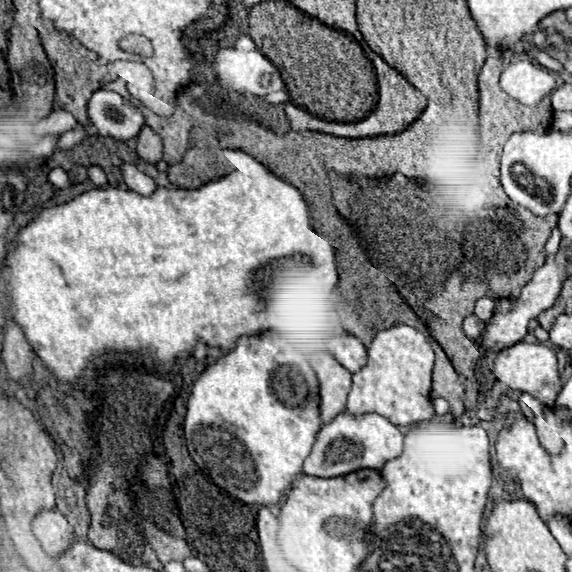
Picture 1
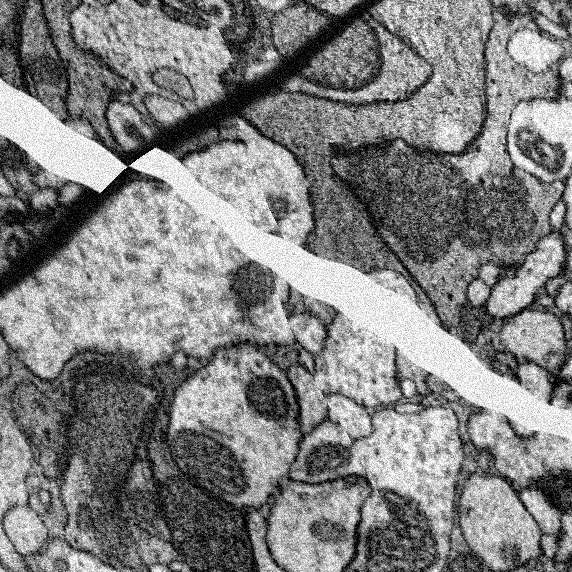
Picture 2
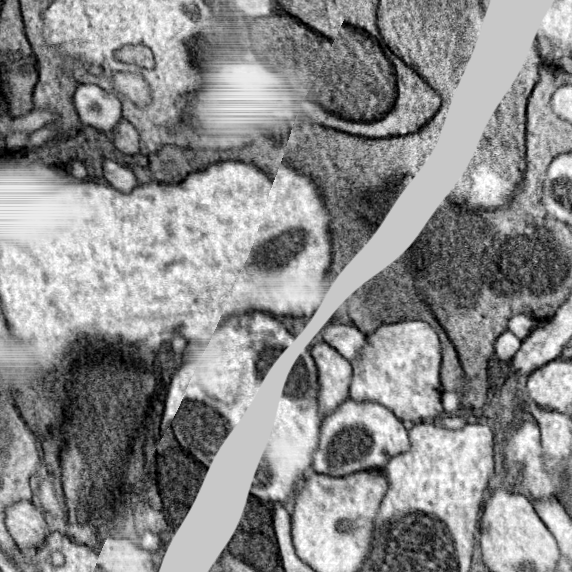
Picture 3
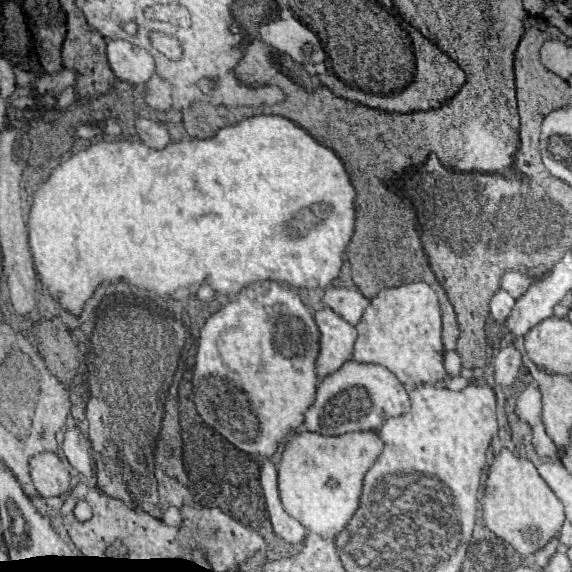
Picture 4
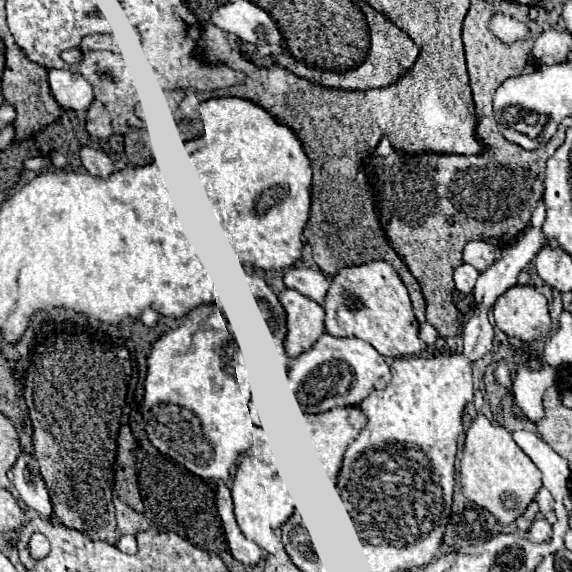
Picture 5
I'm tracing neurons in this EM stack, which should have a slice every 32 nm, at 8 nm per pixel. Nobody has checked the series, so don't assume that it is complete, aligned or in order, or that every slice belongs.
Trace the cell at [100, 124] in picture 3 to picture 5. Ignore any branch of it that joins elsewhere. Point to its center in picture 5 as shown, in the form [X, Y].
[72, 91]

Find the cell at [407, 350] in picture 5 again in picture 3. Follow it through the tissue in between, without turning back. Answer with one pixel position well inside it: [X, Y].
[399, 367]

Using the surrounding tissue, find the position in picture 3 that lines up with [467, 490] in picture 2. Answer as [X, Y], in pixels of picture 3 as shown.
[491, 510]

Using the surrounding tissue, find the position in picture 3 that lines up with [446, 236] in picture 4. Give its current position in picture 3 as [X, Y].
[450, 276]

